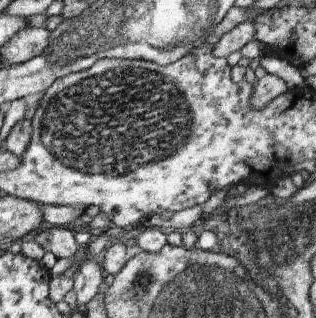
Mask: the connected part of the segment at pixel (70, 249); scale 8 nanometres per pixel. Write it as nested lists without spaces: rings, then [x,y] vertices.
[[[46,226],[40,229],[34,241],[38,242],[45,252],[54,254],[57,259],[73,259],[75,252],[80,250],[80,244],[75,241],[74,233],[75,230],[69,227]]]

